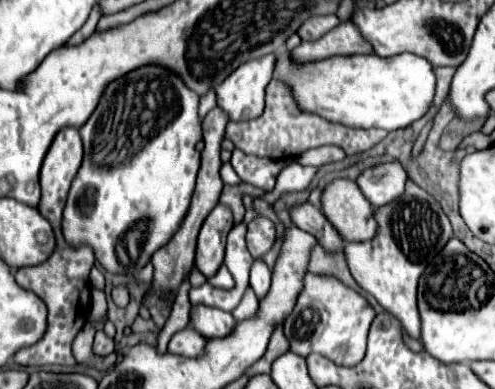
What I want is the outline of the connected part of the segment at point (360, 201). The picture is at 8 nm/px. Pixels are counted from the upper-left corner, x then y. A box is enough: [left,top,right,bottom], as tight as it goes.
[323,180,377,242]

